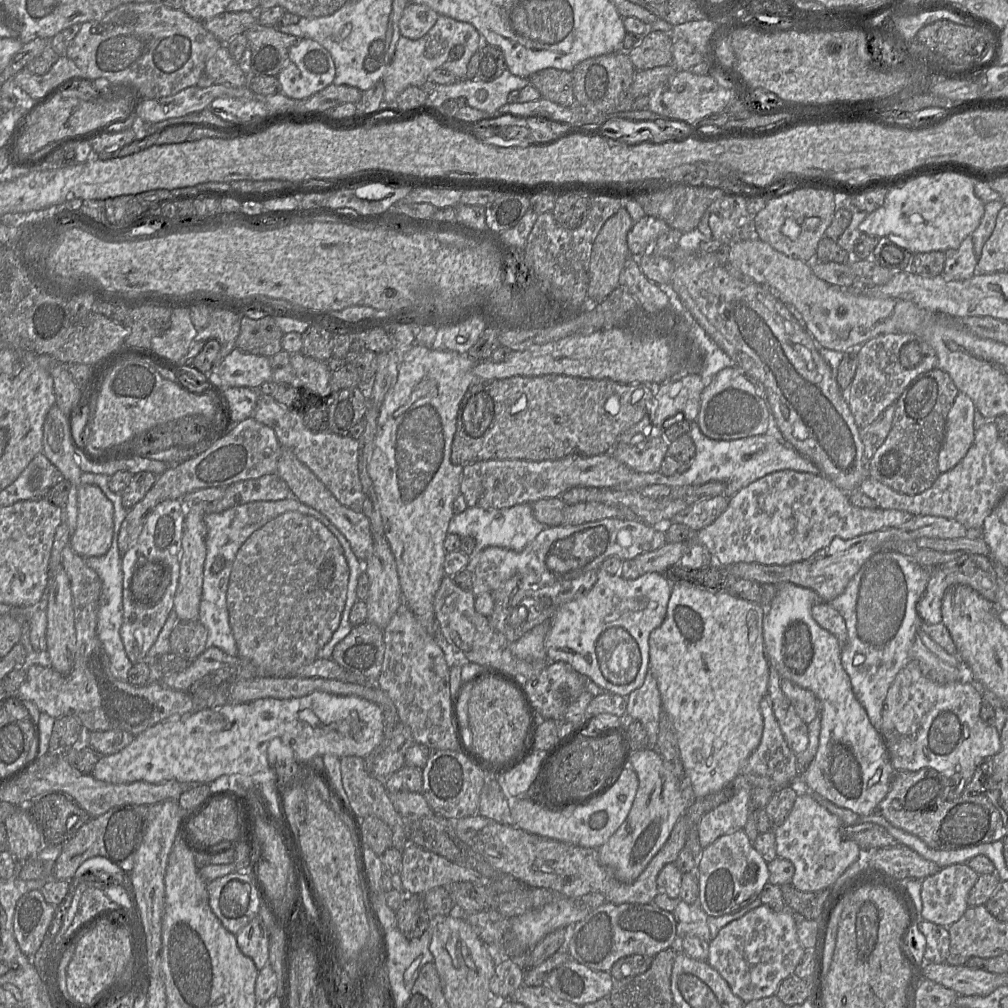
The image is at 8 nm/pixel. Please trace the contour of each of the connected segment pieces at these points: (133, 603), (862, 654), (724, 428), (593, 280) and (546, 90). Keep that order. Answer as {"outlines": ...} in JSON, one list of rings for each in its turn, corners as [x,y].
{"outlines":[[[[181,500],[161,502],[147,518],[135,544],[122,557],[123,616],[120,637],[132,665],[143,662],[173,610],[184,517],[185,506]]],[[[894,550],[881,551],[871,556],[863,564],[860,570],[850,580],[850,582],[848,583],[847,587],[845,588],[844,592],[841,595],[839,595],[838,597],[836,597],[835,599],[829,602],[824,602],[824,601],[819,602],[819,603],[827,603],[831,605],[842,615],[842,617],[845,620],[847,633],[848,633],[848,640],[847,640],[846,645],[842,648],[842,652],[840,655],[841,664],[849,676],[851,687],[856,698],[865,708],[872,725],[880,732],[881,732],[881,725],[882,725],[882,710],[883,710],[883,706],[884,706],[888,691],[892,683],[894,682],[897,674],[910,662],[910,649],[915,639],[918,636],[918,631],[922,629],[923,621],[921,620],[921,618],[919,617],[917,613],[916,605],[925,592],[927,582],[929,580],[929,574],[930,574],[929,568],[926,568],[918,564],[914,560],[908,558],[907,556],[897,551],[894,551]]],[[[724,368],[711,380],[707,380],[707,385],[701,393],[700,409],[696,423],[702,433],[711,439],[735,440],[765,434],[770,424],[771,415],[767,401],[757,394],[753,383],[740,374],[737,369]]],[[[625,207],[611,216],[597,235],[591,251],[589,267],[588,302],[598,304],[604,301],[619,285],[621,271],[630,256],[627,246],[627,236],[634,225]]],[[[547,68],[531,74],[528,77],[528,80],[530,84],[532,84],[541,93],[542,98],[566,107],[572,107],[576,105],[571,72]]]]}

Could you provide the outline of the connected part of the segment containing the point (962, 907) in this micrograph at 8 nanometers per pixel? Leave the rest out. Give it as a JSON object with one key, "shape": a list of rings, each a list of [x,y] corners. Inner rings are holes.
{"shape":[[[953,864],[921,880],[923,920],[949,927],[968,908],[968,896],[979,874],[967,864]]]}

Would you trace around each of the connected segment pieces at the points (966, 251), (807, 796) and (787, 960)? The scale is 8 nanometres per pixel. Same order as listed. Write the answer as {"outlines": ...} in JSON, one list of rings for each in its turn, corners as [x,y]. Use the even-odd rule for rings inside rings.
{"outlines":[[[[972,235],[967,236],[957,249],[945,251],[946,260],[942,276],[946,280],[961,281],[977,273],[977,258]]],[[[812,793],[799,794],[785,821],[774,828],[776,853],[779,858],[792,862],[795,871],[791,885],[804,892],[814,892],[829,889],[837,890],[841,885],[834,883],[837,879],[858,860],[861,847],[854,841],[844,838],[842,835],[842,823],[839,818],[820,805],[812,796]]],[[[761,905],[728,923],[709,941],[709,965],[720,973],[732,992],[744,1002],[775,995],[780,983],[794,974],[804,955],[805,949],[797,936],[796,920],[789,911],[792,909],[786,907],[786,911],[776,913],[766,905]]]]}

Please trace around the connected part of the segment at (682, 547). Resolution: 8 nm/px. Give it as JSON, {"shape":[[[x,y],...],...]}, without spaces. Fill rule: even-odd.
{"shape":[[[667,542],[664,546],[642,553],[633,560],[642,573],[664,574],[670,567],[679,563],[689,545],[687,542]]]}

